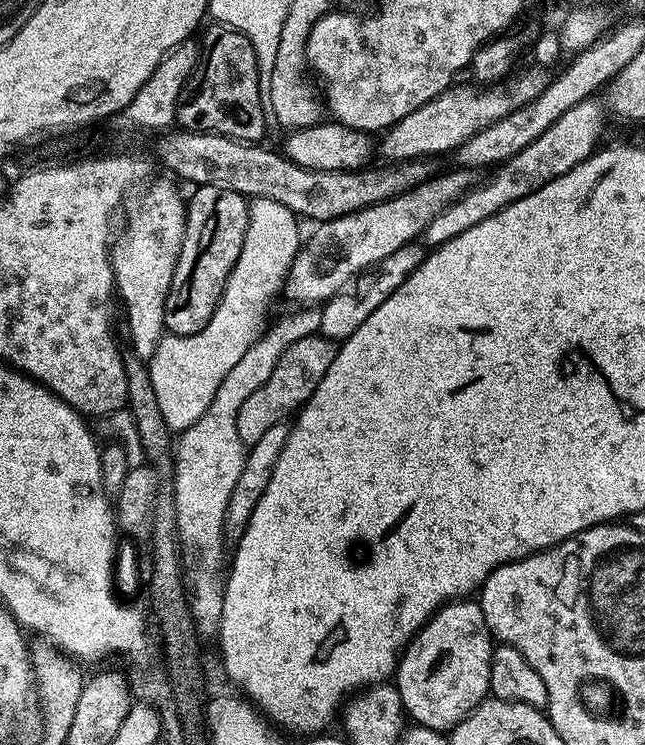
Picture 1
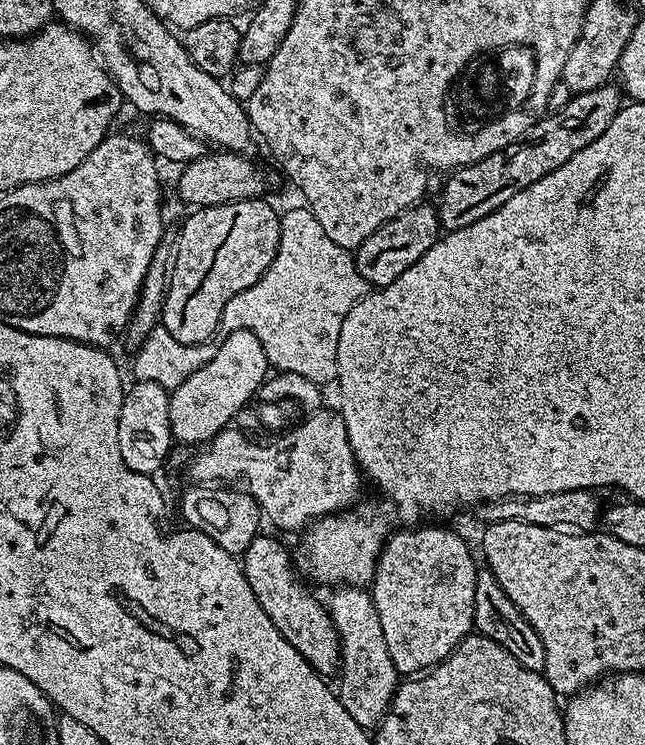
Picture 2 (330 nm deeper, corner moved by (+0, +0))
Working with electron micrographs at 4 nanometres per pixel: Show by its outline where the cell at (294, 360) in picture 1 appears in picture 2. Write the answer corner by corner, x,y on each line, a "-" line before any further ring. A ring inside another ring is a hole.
188,486
184,497
180,500
180,516
188,523
185,525
189,529
206,534
206,538
218,542
218,546
222,546
222,550
226,550
226,554
237,558
243,557
250,542
254,542
254,538
261,535
262,532
262,528
260,528
262,513
256,504
256,499
236,486

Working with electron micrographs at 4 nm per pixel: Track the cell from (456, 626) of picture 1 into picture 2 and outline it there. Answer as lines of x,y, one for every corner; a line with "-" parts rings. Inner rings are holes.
420,527
393,531
385,539
376,563
376,576
370,585
378,622
382,622
382,634
386,634
386,650
390,650
390,658
394,658
396,671
401,674
420,674
435,668
474,628
474,582
478,565
467,542
448,528

